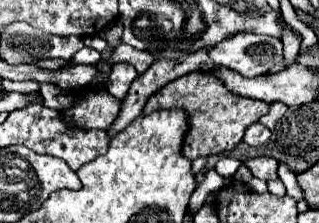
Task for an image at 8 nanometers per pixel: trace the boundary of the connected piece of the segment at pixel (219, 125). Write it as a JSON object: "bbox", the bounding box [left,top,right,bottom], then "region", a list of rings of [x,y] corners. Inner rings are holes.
{"bbox":[142,72,268,160],"region":[[[190,72],[182,78],[166,84],[162,90],[158,90],[158,94],[154,94],[146,102],[142,112],[150,114],[152,110],[162,110],[162,108],[186,108],[188,110],[190,130],[184,140],[182,154],[190,160],[234,150],[236,144],[242,140],[246,128],[250,124],[258,122],[268,112],[266,102],[242,98],[242,96],[230,92],[218,76],[204,74],[204,72]]]}

